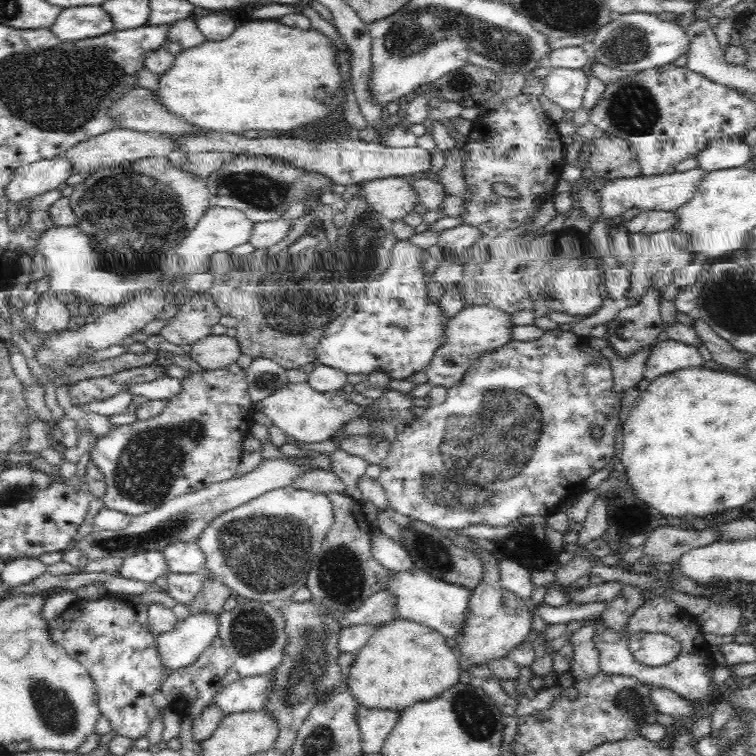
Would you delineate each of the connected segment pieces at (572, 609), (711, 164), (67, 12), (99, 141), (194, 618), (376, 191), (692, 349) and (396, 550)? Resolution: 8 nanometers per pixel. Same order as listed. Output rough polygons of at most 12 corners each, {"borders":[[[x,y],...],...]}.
{"borders":[[[606,601],[572,602],[552,607],[536,609],[546,625],[568,624],[600,616]],[[743,138],[712,139],[694,156],[712,172],[751,165]],[[101,6],[63,9],[50,30],[62,42],[114,29]],[[117,127],[64,152],[72,172],[178,150],[170,135]],[[192,613],[155,637],[167,673],[212,644],[218,615]],[[410,178],[361,184],[358,195],[388,220],[402,221],[419,202]],[[655,341],[643,378],[653,381],[705,362],[698,347]],[[370,523],[373,558],[386,570],[415,568],[404,547]]]}

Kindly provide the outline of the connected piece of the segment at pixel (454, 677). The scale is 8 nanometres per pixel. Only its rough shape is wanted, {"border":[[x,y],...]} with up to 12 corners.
{"border":[[400,618],[355,655],[359,705],[402,712],[458,683],[445,636]]}

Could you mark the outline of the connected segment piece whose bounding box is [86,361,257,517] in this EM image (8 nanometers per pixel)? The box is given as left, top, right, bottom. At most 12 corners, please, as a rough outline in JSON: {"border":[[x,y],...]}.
{"border":[[237,361],[87,459],[131,517],[233,478],[257,407]]}

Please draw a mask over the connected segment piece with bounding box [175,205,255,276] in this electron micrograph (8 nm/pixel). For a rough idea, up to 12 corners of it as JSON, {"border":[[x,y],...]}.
{"border":[[211,205],[175,248],[188,276],[248,242],[255,224]]}

